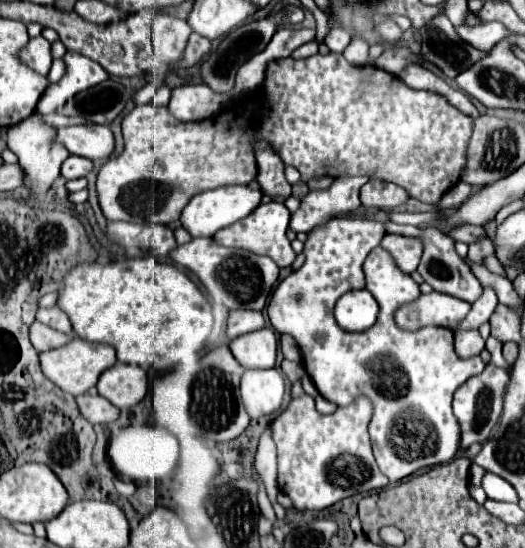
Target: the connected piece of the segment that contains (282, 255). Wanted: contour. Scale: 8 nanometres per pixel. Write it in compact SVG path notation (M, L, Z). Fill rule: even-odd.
M271 201L271 203L261 203L261 207L257 207L257 211L253 211L253 215L249 215L249 219L241 219L241 223L235 223L233 227L223 227L221 231L217 231L217 235L213 237L217 243L225 245L225 247L235 247L235 249L247 249L251 253L261 253L271 257L279 267L287 267L295 261L297 253L291 249L291 243L287 239L287 227L289 227L289 209L279 203L279 201Z

